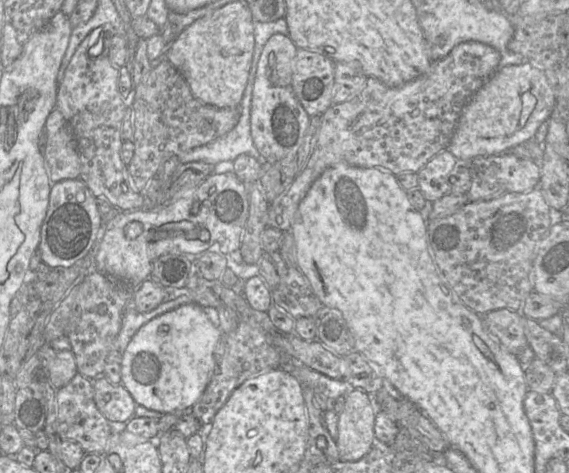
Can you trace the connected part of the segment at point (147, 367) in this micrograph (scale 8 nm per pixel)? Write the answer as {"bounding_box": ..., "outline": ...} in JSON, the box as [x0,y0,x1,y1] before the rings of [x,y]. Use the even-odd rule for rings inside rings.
{"bounding_box":[122,303,223,413],"outline":[[[198,303],[184,304],[144,324],[123,355],[122,385],[136,404],[162,413],[190,411],[208,386],[216,367],[215,349],[223,336]]]}

